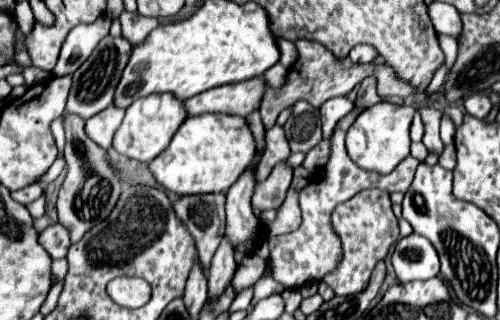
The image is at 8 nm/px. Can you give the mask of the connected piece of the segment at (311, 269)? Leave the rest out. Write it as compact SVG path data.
M353 110L343 120L339 120L339 126L335 128L333 140L331 140L331 158L327 162L327 166L323 168L325 176L319 180L313 180L313 184L303 188L303 192L299 196L299 204L303 210L303 224L291 234L269 238L269 250L271 250L271 260L273 260L273 278L277 282L281 282L285 288L301 288L303 284L313 282L313 280L317 282L317 280L321 280L321 276L335 270L335 264L339 262L339 256L341 256L341 244L331 228L331 212L337 204L349 200L351 196L355 196L357 192L367 190L367 188L379 188L379 190L387 190L387 192L407 192L407 188L411 186L415 168L419 166L419 160L413 156L407 156L405 160L401 160L399 166L389 174L367 172L363 168L359 168L347 156L345 132L347 132L349 124L359 116L359 112L361 110Z

